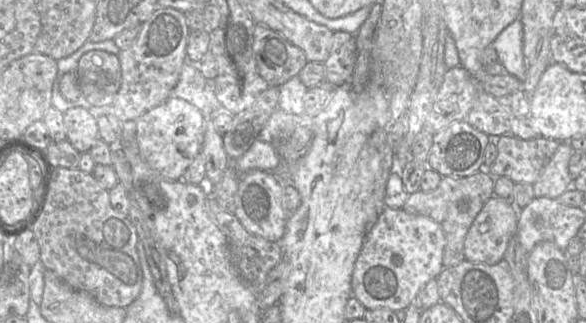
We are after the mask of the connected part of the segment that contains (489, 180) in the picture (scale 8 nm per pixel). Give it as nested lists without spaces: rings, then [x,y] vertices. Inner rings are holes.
[[[486,170],[478,171],[466,177],[443,177],[433,191],[418,190],[409,194],[403,209],[414,215],[426,216],[438,223],[446,237],[443,253],[443,266],[449,268],[465,260],[465,237],[484,204],[494,195],[495,178]]]

